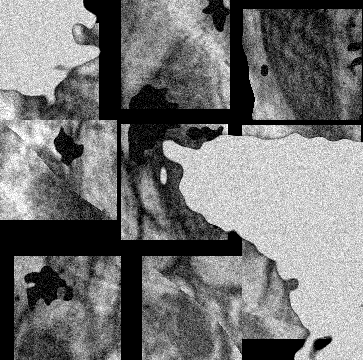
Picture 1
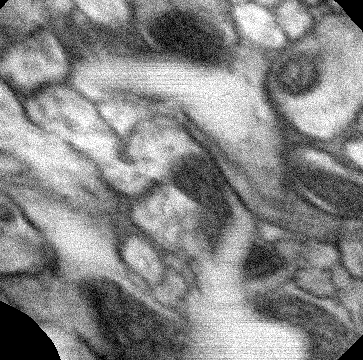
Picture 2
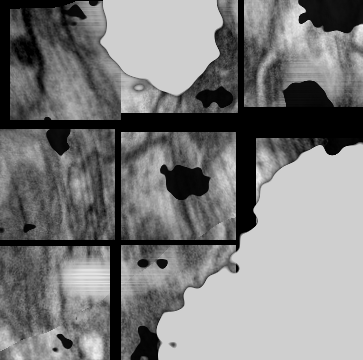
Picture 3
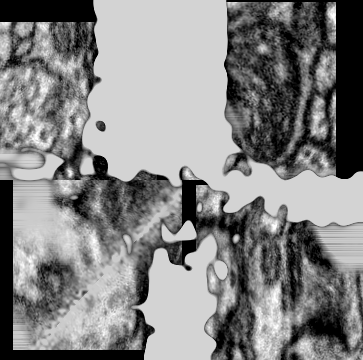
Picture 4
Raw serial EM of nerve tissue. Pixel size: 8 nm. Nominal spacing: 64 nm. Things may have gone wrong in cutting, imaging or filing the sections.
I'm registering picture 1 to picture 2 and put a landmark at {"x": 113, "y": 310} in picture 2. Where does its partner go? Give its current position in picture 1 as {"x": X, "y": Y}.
{"x": 176, "y": 72}

